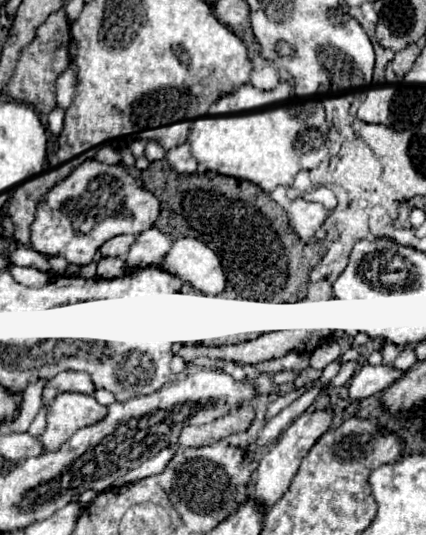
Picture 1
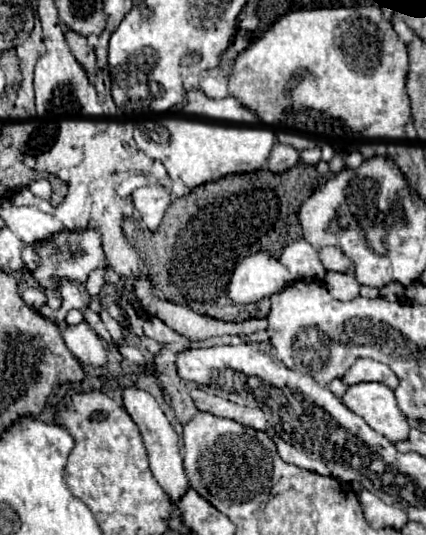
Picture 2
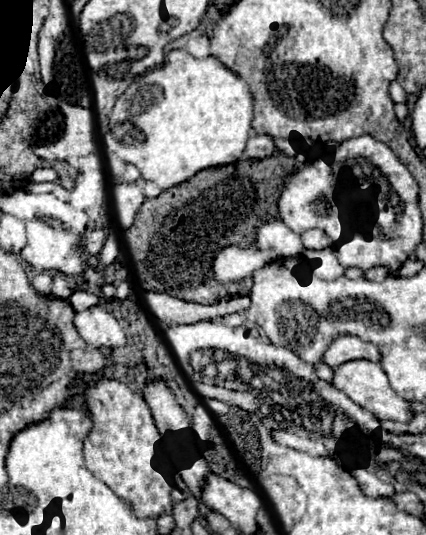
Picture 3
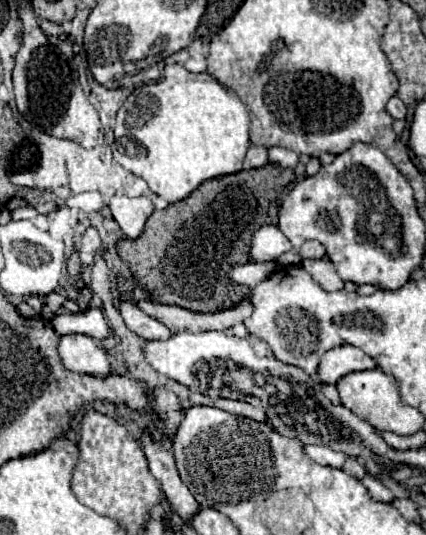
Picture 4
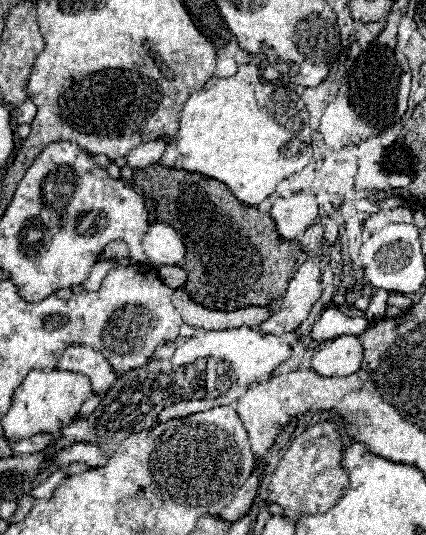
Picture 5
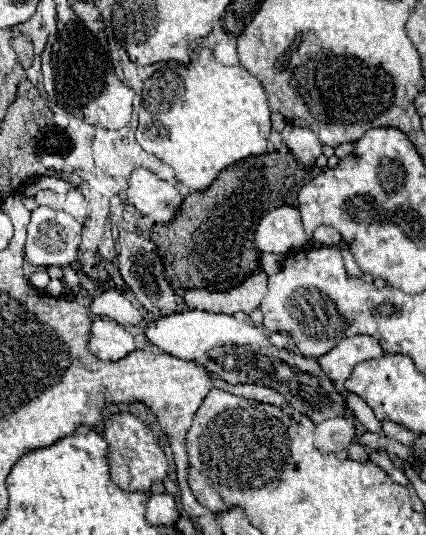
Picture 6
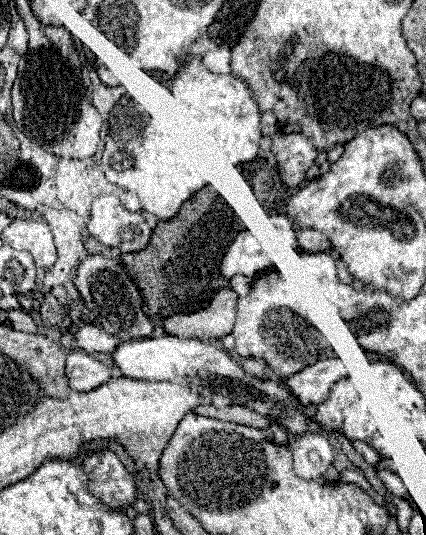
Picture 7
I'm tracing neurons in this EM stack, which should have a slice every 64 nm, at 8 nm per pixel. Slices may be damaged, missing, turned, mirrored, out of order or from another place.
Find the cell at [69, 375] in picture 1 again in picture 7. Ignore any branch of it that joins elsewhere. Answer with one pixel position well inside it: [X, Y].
[312, 385]

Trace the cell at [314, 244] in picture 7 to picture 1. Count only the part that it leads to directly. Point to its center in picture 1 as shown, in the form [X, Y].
[116, 246]

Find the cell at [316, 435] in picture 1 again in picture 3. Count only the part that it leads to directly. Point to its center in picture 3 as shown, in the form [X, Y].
[172, 422]

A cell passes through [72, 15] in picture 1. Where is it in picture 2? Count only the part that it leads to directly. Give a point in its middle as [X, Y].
[406, 36]

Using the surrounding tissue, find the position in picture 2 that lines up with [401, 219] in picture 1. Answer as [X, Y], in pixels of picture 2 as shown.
[59, 196]

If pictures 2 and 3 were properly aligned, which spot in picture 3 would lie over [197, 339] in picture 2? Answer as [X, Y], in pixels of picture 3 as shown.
[178, 324]

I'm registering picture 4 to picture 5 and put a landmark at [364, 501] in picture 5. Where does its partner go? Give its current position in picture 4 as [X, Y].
[61, 501]

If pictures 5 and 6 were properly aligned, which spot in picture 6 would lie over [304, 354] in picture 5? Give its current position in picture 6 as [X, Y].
[138, 335]

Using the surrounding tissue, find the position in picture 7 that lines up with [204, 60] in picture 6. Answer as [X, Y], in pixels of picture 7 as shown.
[192, 68]

